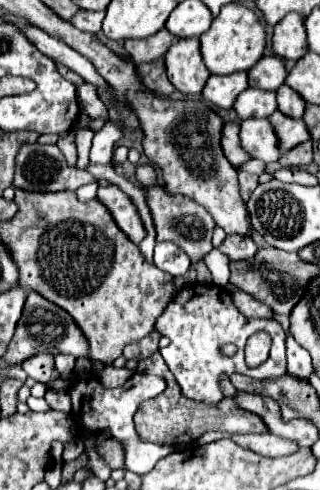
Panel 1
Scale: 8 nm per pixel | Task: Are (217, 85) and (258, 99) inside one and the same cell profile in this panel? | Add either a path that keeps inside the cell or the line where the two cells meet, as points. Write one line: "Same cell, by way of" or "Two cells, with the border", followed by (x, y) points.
Two cells, with the border (233, 108), (235, 101), (238, 99), (238, 96), (242, 92), (244, 92), (246, 88), (249, 87)

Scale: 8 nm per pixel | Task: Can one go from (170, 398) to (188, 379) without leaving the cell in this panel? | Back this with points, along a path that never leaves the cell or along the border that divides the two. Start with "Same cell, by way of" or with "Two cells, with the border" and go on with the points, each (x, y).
Two cells, with the border (166, 363), (170, 372), (175, 376), (175, 381), (180, 385), (182, 394), (190, 400), (204, 403)

